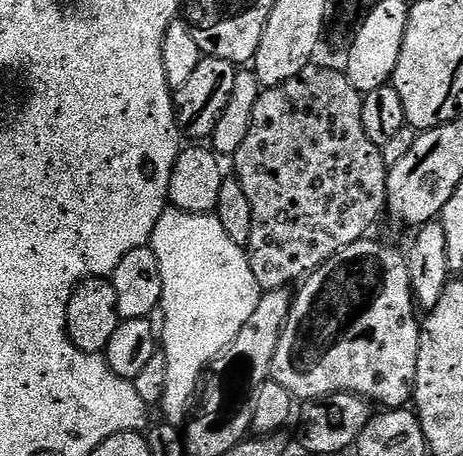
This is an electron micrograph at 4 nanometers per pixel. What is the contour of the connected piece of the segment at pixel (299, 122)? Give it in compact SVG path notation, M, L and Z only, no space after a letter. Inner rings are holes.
M308 64L292 80L284 80L279 86L263 89L256 100L256 108L252 108L252 128L248 128L248 136L244 136L244 144L233 154L233 173L238 183L244 188L244 196L248 196L248 204L252 204L252 236L248 253L252 264L252 276L256 276L256 284L263 292L268 290L283 290L289 287L289 282L297 283L319 270L333 254L338 254L348 244L359 242L361 238L371 233L370 225L381 216L386 205L386 176L388 168L384 164L382 148L372 140L368 140L368 132L364 132L362 119L363 95L348 80L348 76L341 69L333 70L330 66L314 66Z

